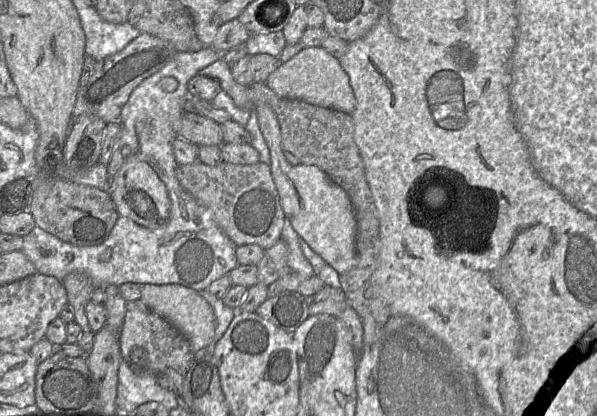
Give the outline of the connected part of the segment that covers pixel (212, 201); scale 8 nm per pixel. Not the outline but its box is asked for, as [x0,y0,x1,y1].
[176,161,285,250]

